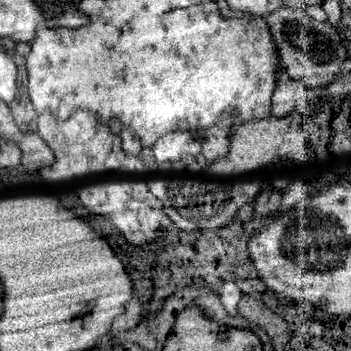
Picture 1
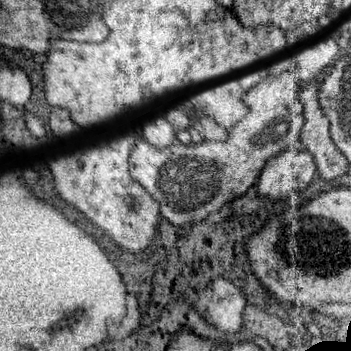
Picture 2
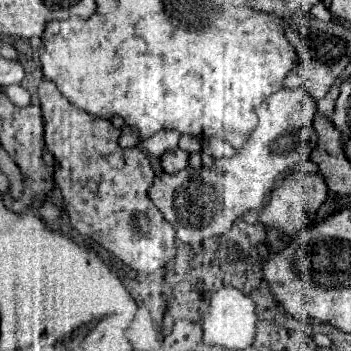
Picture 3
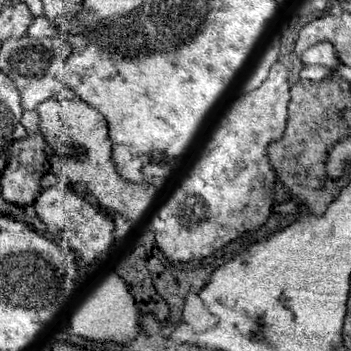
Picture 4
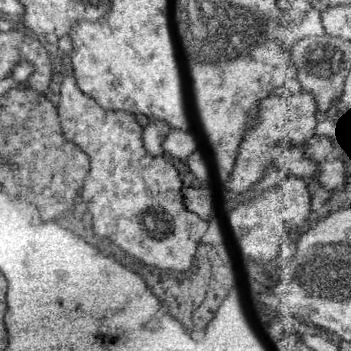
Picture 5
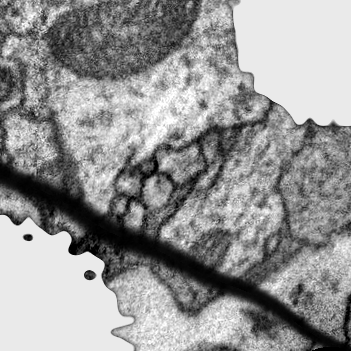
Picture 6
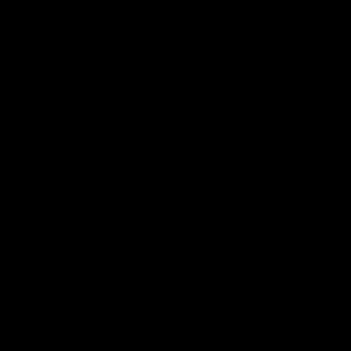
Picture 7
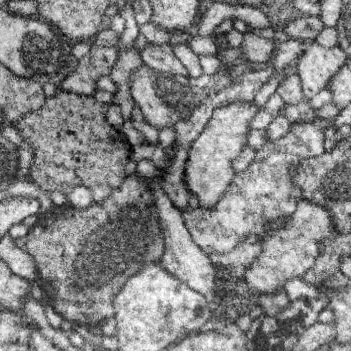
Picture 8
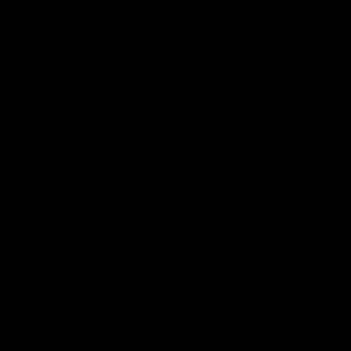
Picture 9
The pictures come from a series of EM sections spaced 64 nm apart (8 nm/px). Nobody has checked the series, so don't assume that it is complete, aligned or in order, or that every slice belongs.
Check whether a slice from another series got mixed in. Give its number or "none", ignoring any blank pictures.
8

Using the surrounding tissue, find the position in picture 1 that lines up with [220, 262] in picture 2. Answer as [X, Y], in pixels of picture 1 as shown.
[228, 264]

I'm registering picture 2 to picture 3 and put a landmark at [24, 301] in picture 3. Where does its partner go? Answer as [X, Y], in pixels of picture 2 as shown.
[15, 284]

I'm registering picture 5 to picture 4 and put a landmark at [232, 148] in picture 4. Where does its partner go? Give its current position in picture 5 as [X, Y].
[118, 161]

